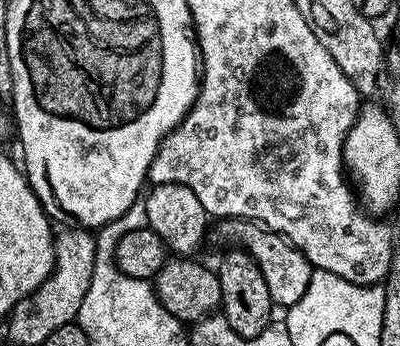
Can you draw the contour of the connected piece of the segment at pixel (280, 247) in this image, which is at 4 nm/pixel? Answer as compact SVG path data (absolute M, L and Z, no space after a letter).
M227 220L222 226L224 240L231 242L227 244L234 244L246 250L249 256L253 256L265 276L265 284L269 284L269 296L276 307L290 308L301 300L301 296L305 296L305 288L309 288L313 267L310 260L288 238L275 234L257 222L246 220Z

